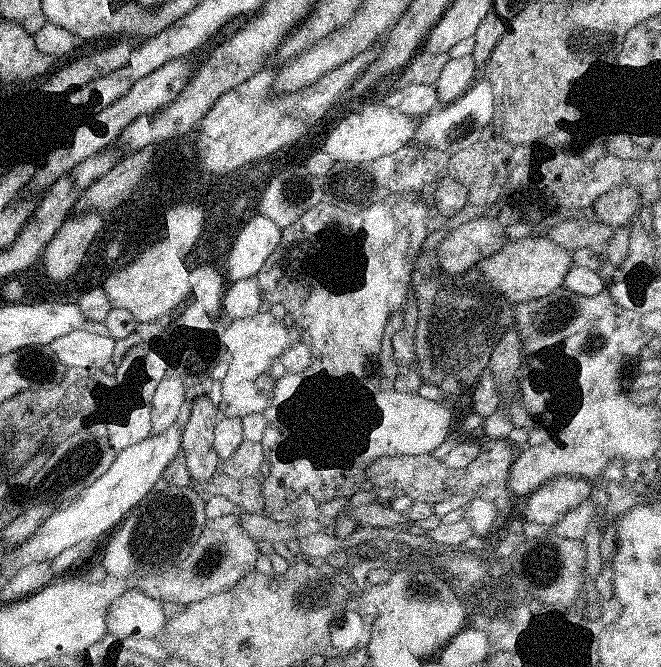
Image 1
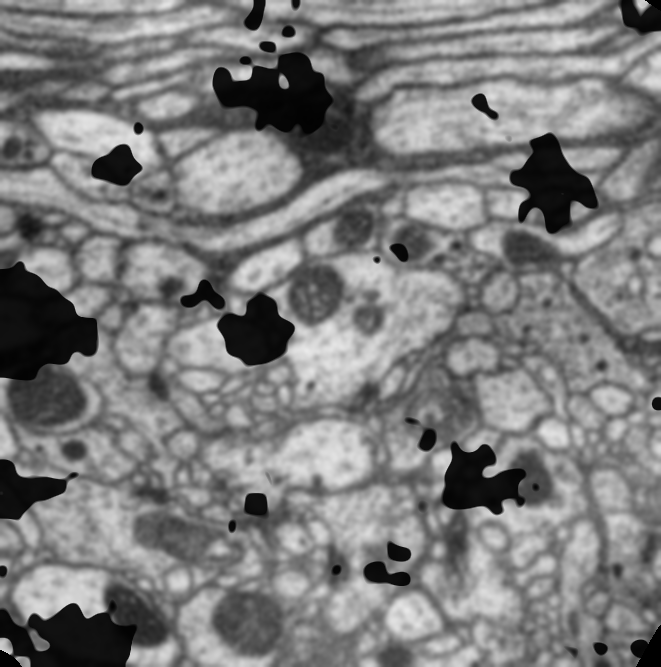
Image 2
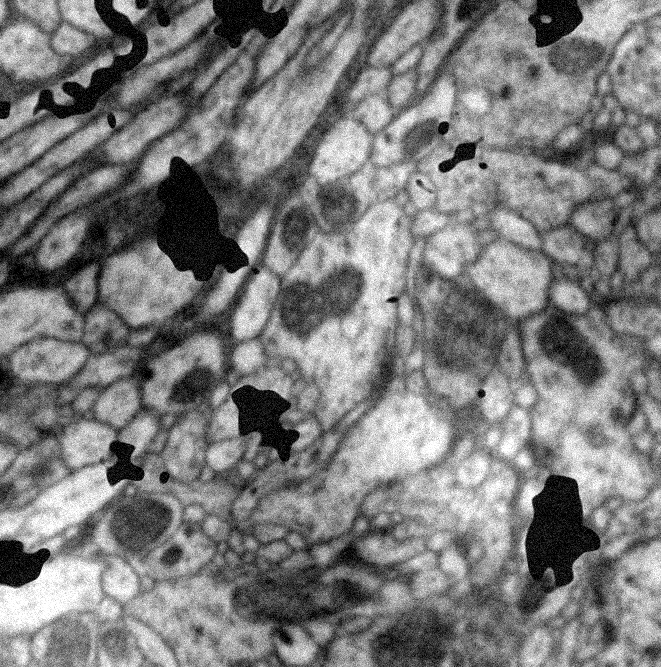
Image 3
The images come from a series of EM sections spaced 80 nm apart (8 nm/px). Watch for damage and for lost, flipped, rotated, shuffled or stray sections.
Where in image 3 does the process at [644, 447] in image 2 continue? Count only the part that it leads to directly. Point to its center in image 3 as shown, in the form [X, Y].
[633, 257]

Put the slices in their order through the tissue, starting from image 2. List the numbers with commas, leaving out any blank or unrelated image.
2, 3, 1

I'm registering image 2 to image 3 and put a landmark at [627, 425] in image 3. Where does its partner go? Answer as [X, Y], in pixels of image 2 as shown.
[536, 567]

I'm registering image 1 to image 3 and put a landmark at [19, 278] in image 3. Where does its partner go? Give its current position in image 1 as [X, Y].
[31, 294]

